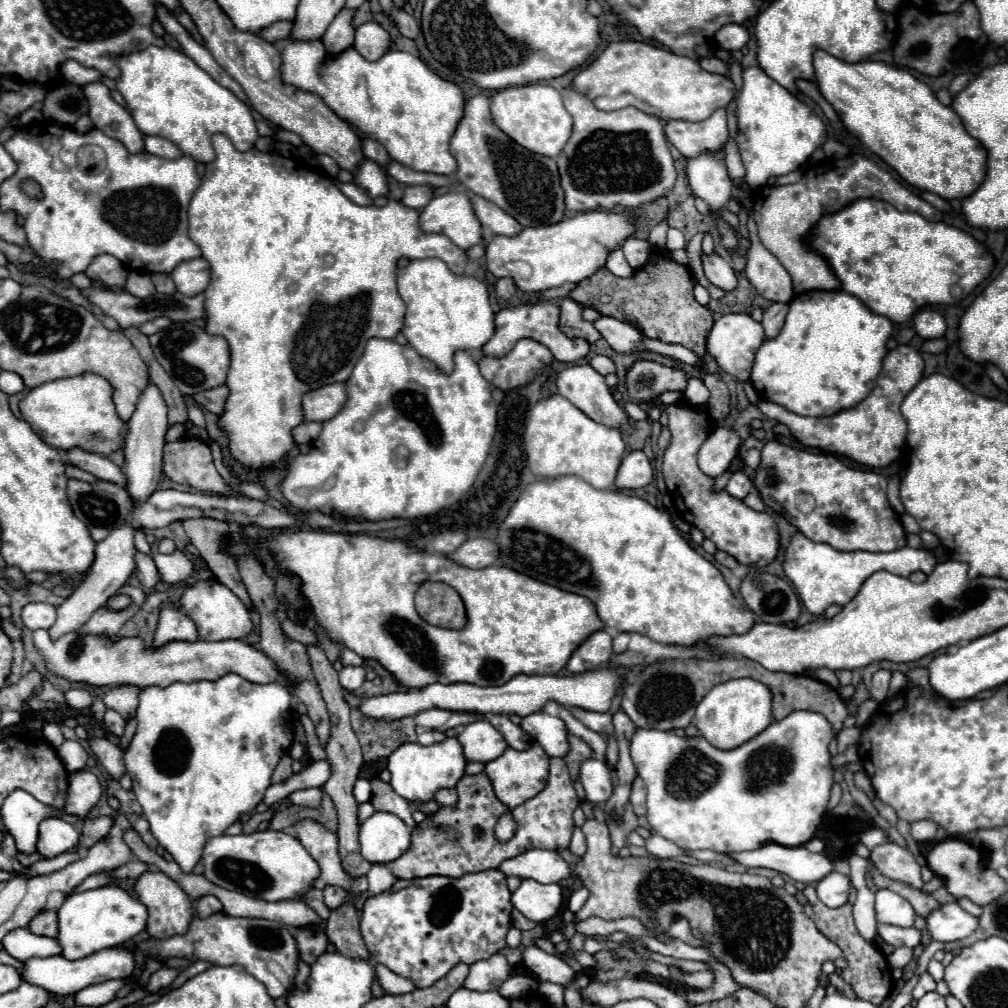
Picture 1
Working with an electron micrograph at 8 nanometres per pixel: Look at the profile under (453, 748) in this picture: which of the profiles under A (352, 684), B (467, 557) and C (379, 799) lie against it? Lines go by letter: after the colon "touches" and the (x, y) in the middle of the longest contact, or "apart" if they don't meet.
A: apart
B: apart
C: touches (399, 795)

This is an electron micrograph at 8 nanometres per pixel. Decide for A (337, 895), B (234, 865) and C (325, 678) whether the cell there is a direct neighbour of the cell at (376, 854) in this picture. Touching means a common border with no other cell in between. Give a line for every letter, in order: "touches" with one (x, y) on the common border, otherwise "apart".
A: apart
B: apart
C: touches (360, 846)

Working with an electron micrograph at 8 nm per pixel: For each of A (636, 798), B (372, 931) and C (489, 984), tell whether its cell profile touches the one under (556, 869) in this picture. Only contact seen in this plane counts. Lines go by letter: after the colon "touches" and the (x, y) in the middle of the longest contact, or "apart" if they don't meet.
A: apart
B: touches (502, 872)
C: apart

